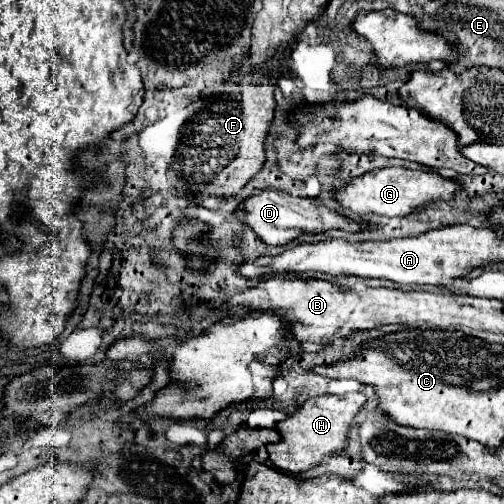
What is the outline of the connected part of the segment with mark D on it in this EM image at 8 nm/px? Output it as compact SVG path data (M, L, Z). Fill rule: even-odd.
M264 189L258 195L252 195L250 199L246 199L242 203L240 219L268 245L286 245L286 243L298 239L300 235L316 235L316 233L324 233L328 229L342 229L348 233L366 229L362 221L350 219L334 209L328 209L328 207L316 203L314 199L300 199L300 197L292 197L284 191L272 191L272 189Z

